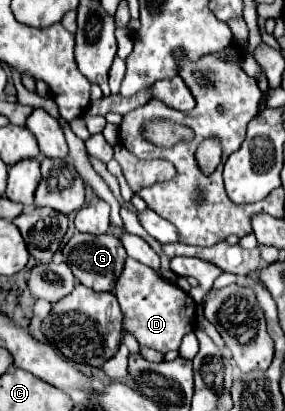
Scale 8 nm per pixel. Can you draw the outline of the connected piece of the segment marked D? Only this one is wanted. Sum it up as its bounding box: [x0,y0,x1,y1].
[114,259,196,353]

